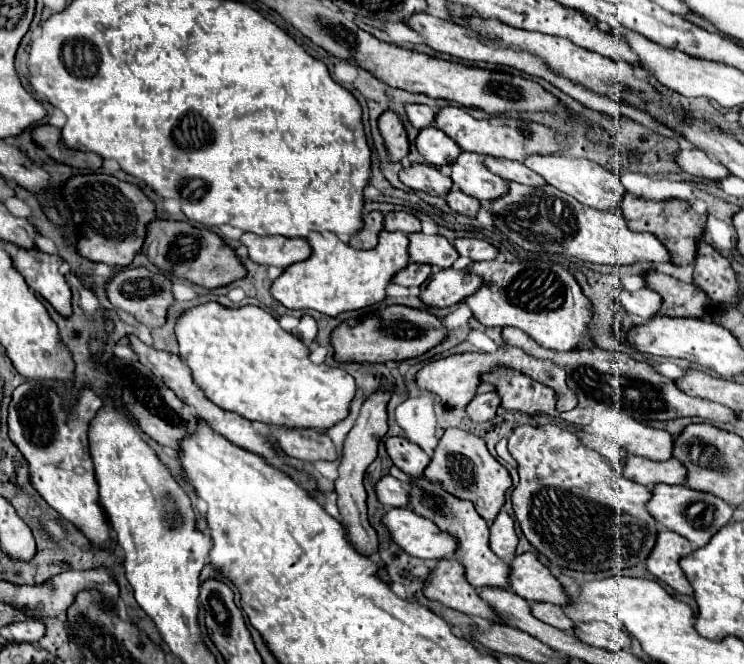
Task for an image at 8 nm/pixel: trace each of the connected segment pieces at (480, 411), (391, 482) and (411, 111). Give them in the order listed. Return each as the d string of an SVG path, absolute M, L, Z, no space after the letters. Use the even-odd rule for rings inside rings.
M484 393L484 395L476 395L466 405L466 413L468 413L470 421L484 423L484 421L494 419L498 405L500 405L500 397L496 397L496 393Z
M384 475L374 485L376 497L386 507L404 507L408 505L408 491L406 487L392 475Z
M412 103L404 105L404 111L408 115L408 121L416 129L424 129L426 125L430 125L432 123L432 115L436 115L430 107L426 107L426 105L412 105Z

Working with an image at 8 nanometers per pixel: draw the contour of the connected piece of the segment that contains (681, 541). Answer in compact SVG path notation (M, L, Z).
M660 529L656 537L656 545L646 559L646 567L654 577L668 583L674 591L692 595L692 587L678 565L678 561L692 551L694 545L688 543L682 535L668 529Z

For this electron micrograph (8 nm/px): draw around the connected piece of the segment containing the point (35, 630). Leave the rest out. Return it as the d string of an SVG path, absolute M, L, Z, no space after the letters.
M26 619L20 623L10 623L2 627L2 635L8 641L38 641L44 635L44 623L38 619Z

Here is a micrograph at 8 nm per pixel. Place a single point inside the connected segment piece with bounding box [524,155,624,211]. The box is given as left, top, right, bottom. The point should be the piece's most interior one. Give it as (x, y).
(591, 184)

